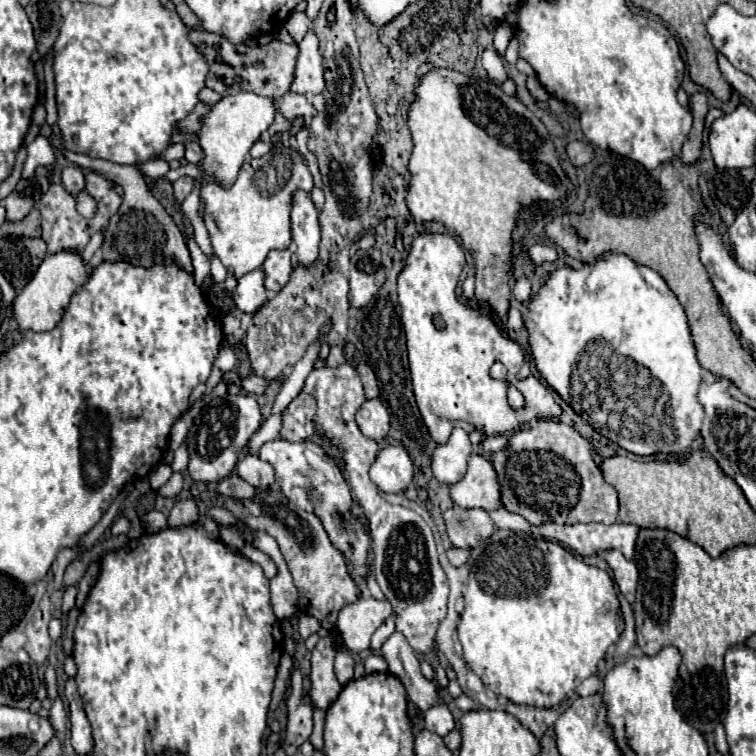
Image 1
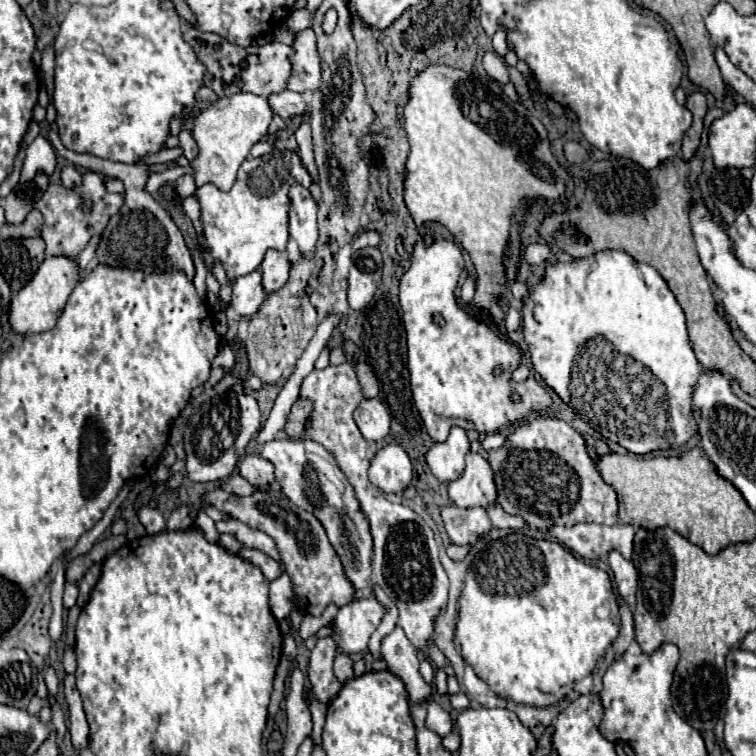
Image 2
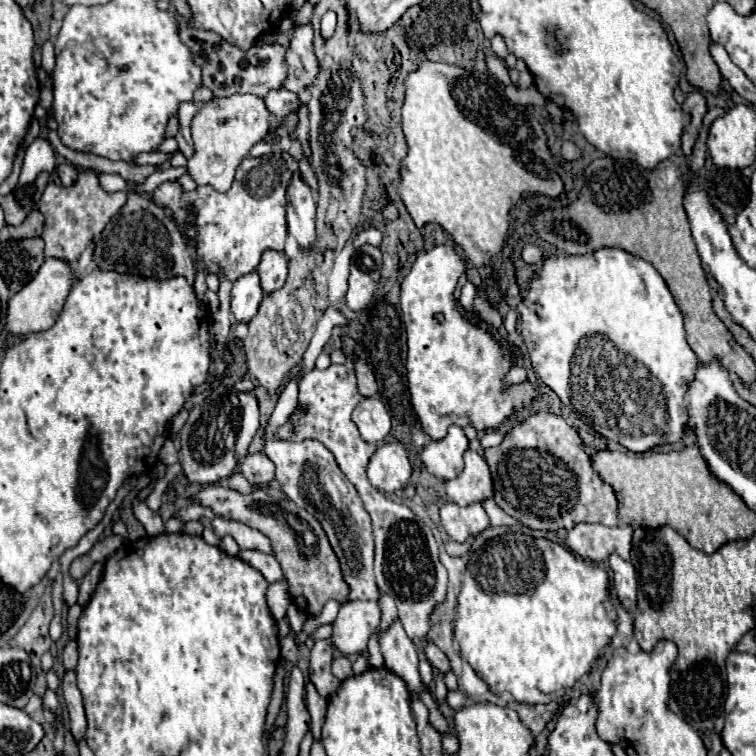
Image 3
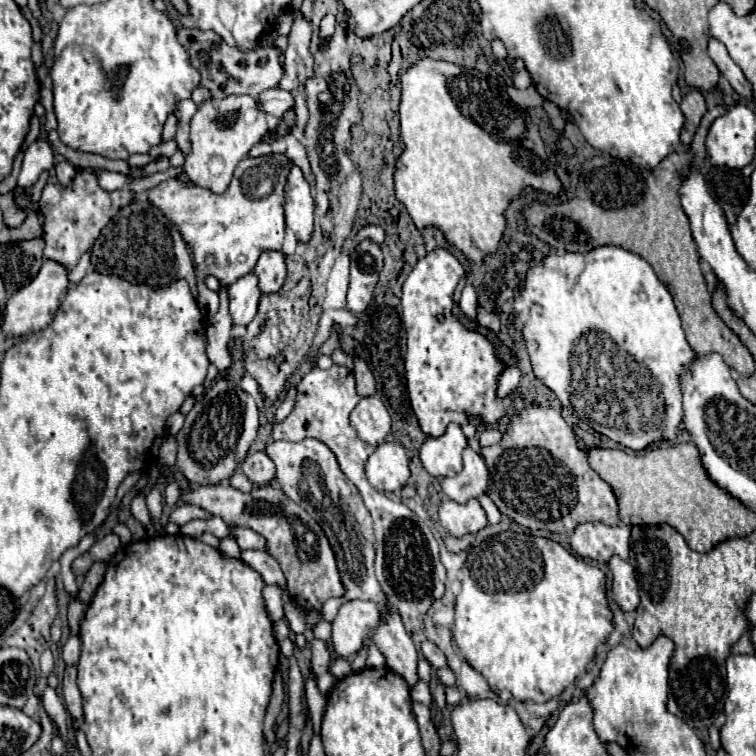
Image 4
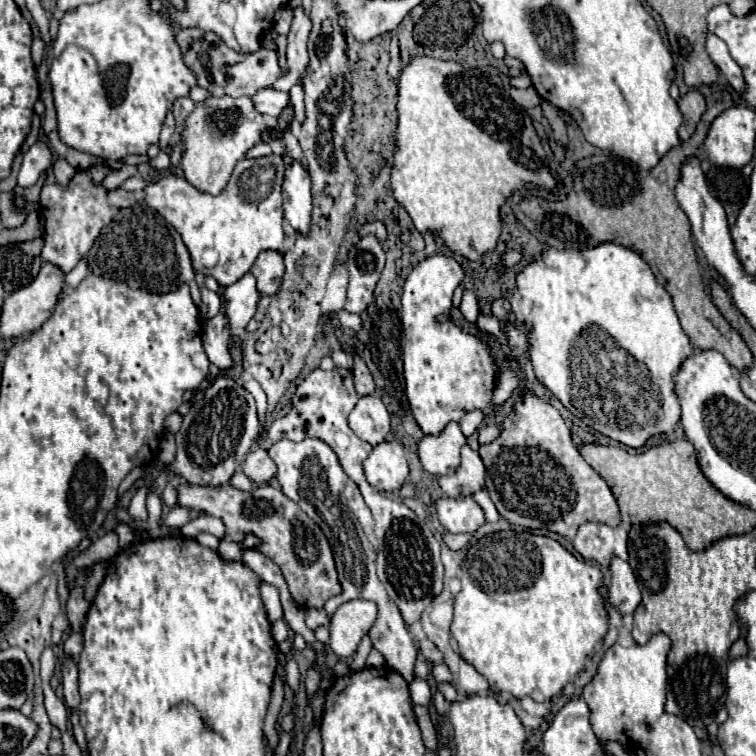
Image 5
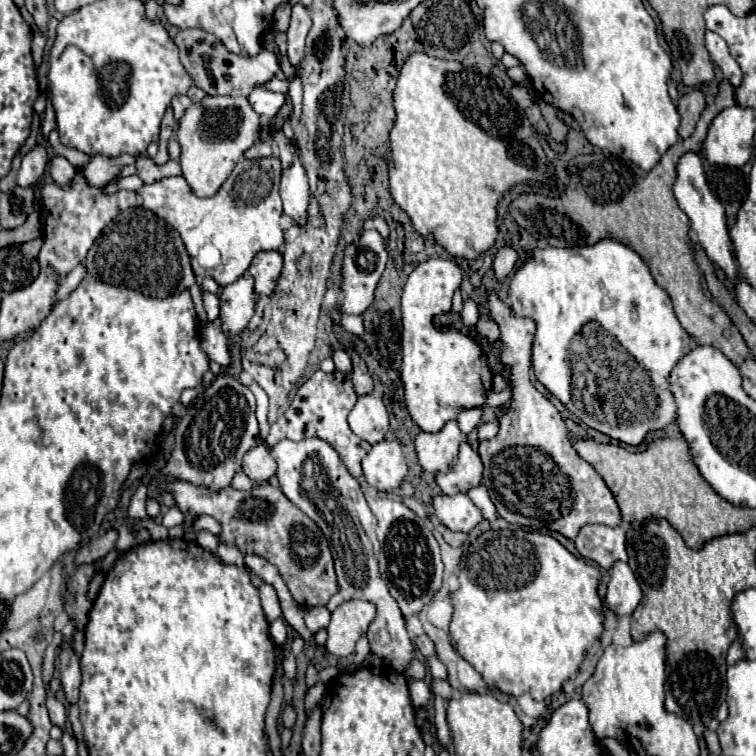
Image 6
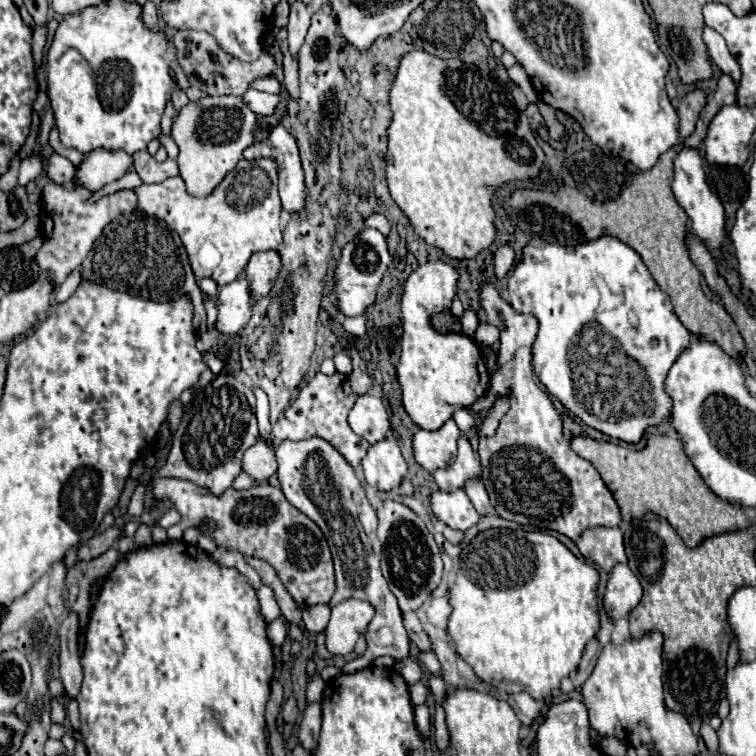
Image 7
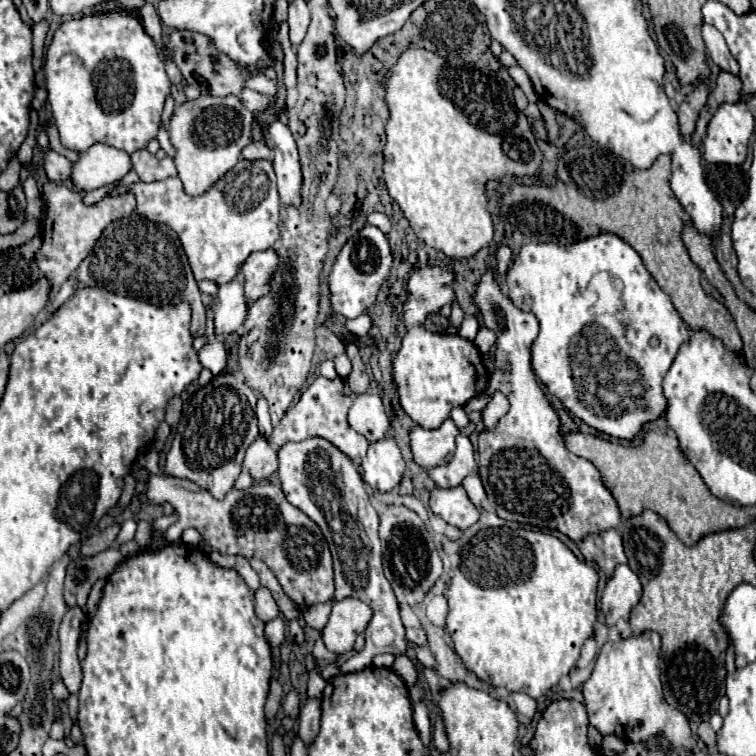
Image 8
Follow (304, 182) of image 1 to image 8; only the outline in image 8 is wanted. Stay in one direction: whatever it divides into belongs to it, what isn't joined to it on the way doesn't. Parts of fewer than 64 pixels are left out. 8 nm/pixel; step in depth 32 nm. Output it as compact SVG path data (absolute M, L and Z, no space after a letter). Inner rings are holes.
M238 160L226 178L222 176L204 196L196 198L184 192L180 178L166 178L152 184L138 182L130 188L116 188L116 192L134 192L138 214L168 224L178 234L196 282L212 280L218 286L228 284L252 252L268 250L280 240L280 200L270 160Z

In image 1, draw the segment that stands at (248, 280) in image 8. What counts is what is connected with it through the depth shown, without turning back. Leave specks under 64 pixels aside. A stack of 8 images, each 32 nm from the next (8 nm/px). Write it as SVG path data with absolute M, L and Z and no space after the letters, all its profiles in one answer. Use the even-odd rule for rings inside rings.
M272 250L268 254L268 260L264 262L262 270L266 272L266 288L272 292L282 290L288 284L290 274L294 270L292 252L290 250Z

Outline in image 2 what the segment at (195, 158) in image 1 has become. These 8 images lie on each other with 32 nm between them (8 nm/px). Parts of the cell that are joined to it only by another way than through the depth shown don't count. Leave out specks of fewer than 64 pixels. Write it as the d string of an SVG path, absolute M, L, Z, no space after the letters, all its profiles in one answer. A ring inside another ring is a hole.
M180 132L178 134L180 136L180 146L182 146L182 150L184 150L184 156L186 156L186 160L194 160L194 158L198 158L198 146L196 146L196 142L194 142L194 138L192 138L192 134L190 132Z

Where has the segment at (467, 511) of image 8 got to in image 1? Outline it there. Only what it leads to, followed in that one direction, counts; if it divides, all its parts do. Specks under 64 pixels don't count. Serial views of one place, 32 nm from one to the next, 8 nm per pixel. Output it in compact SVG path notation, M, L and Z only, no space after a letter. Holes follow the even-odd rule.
M454 506L444 512L444 522L454 548L472 550L478 544L484 544L496 532L496 526L488 512L480 508L464 510Z

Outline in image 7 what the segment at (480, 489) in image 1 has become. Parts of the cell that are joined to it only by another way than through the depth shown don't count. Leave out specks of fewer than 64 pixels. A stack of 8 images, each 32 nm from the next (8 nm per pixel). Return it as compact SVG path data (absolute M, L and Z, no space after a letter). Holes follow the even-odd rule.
M466 438L458 440L458 454L456 460L446 468L446 470L436 470L432 472L436 484L444 492L456 492L460 488L466 488L468 480L478 480L482 474L482 466L478 456L474 454L470 442Z

